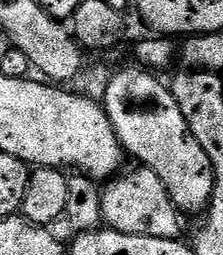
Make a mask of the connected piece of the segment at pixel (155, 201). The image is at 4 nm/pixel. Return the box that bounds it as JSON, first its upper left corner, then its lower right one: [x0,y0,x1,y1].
[100,165,182,239]

